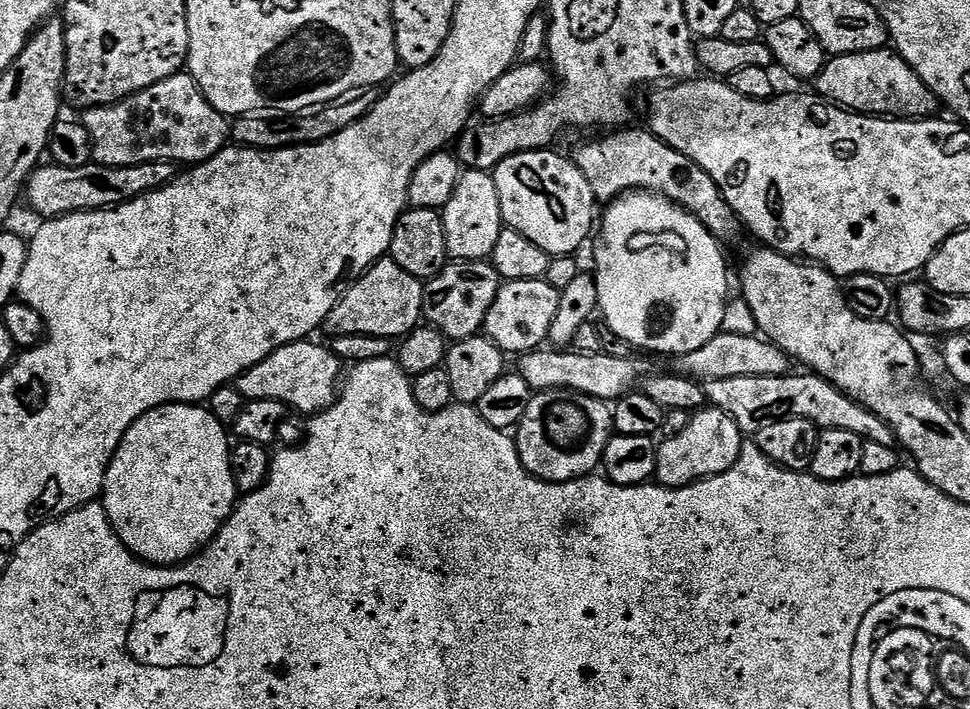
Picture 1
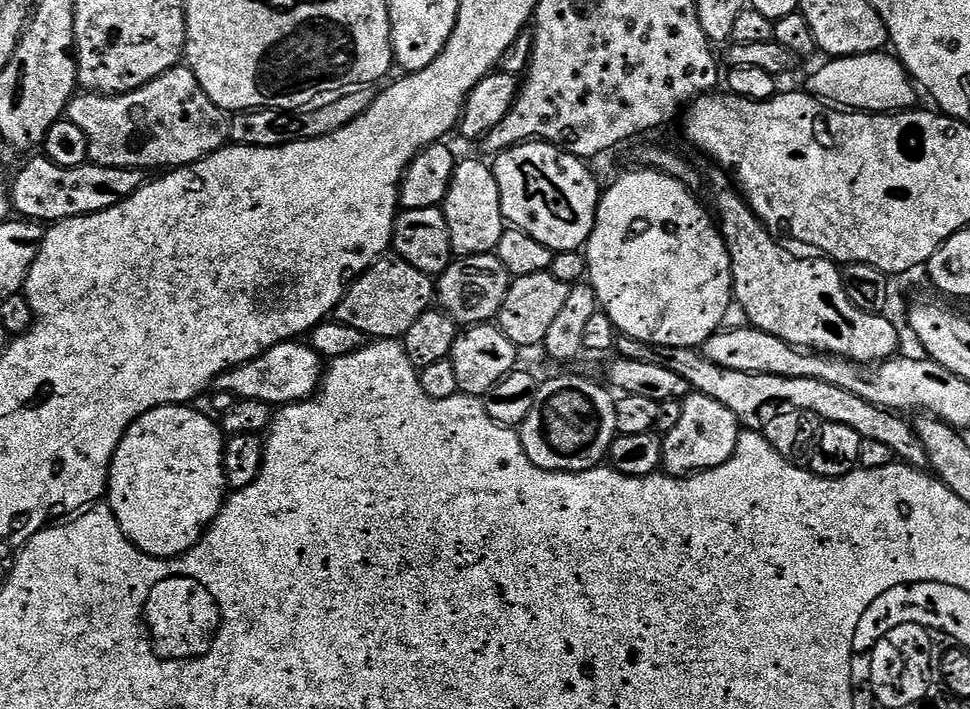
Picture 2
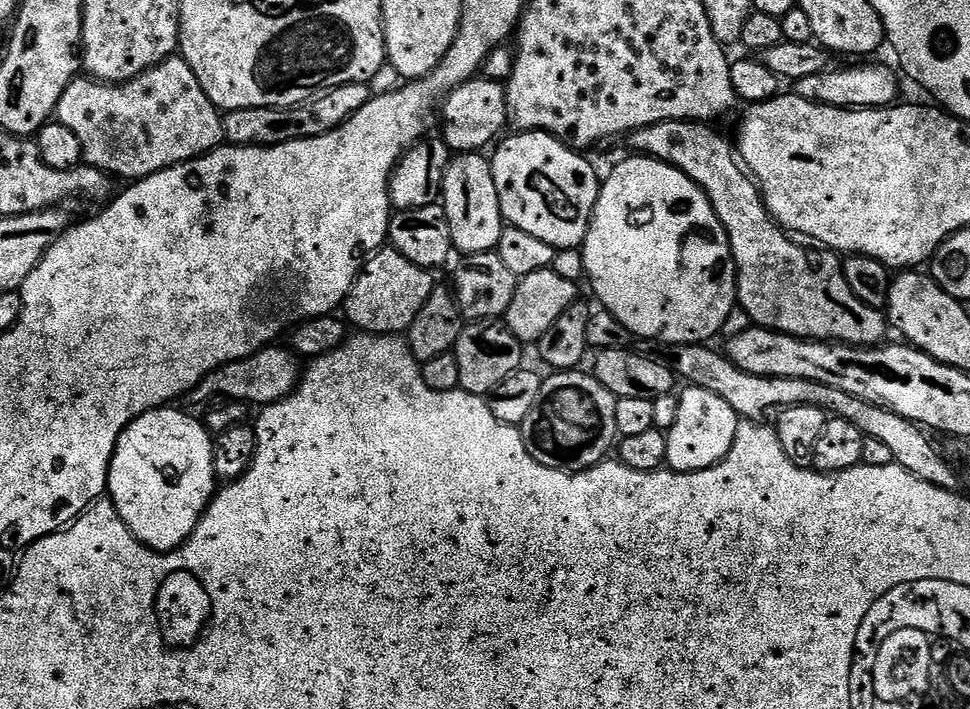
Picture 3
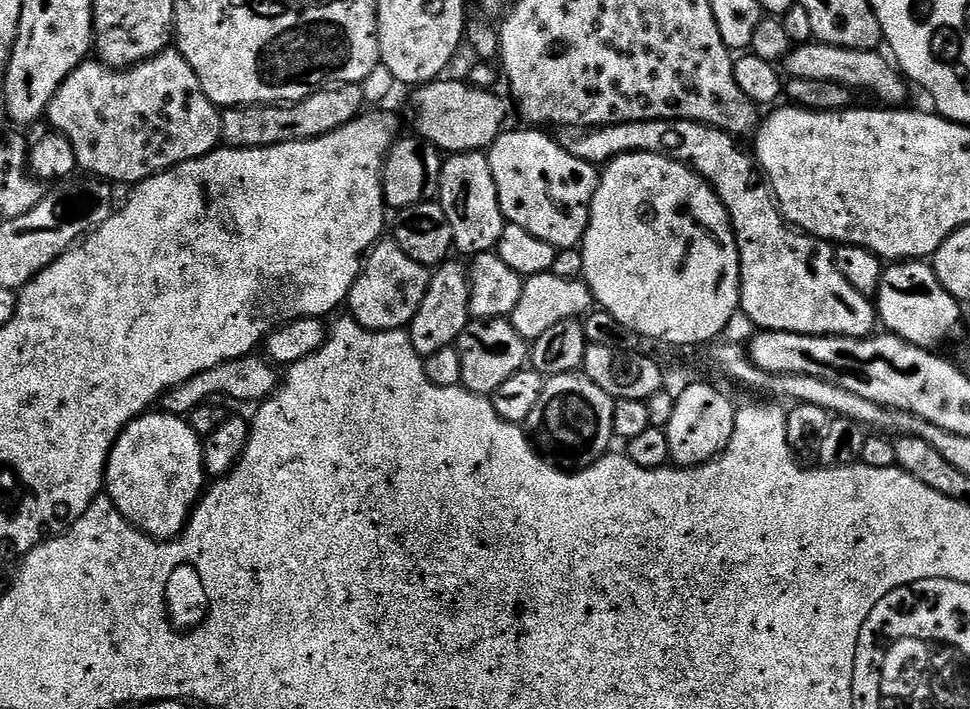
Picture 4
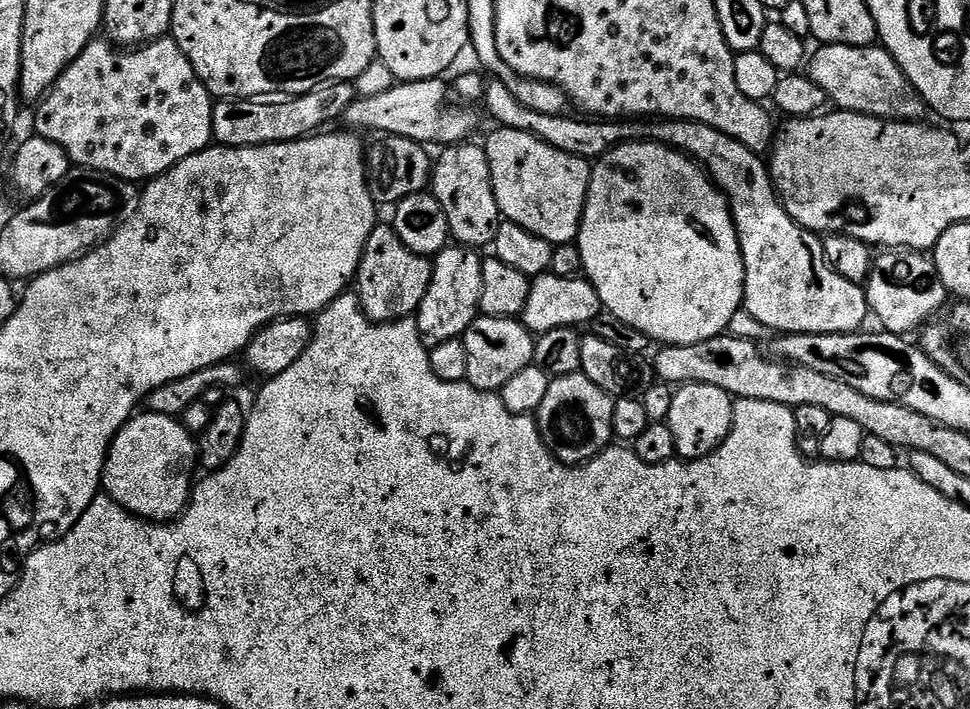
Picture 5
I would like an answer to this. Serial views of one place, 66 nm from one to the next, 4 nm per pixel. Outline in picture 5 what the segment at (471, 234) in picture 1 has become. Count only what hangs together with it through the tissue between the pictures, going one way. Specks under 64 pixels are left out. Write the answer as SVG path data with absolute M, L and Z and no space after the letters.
M461 142L445 147L441 151L444 153L435 157L430 191L438 202L442 202L442 210L446 210L451 239L457 245L484 250L487 244L489 247L495 241L502 217L494 194L488 156L479 143L472 143Z

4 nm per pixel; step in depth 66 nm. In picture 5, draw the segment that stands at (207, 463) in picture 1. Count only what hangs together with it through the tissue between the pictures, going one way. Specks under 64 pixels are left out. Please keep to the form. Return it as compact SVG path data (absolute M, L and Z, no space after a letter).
M150 411L133 415L122 431L114 438L104 463L103 491L126 511L153 522L171 522L188 507L194 479L192 471L198 468L198 444L179 419L159 416Z

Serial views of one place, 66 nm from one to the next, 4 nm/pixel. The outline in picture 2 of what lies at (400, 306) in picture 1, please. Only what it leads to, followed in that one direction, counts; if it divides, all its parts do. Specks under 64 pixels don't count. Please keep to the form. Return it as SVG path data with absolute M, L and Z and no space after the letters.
M381 258L372 267L366 269L361 276L356 277L347 285L344 297L340 299L334 313L335 319L346 326L354 326L365 338L379 338L381 340L400 340L418 322L423 312L429 311L434 300L434 280L422 270L410 266L410 262L399 258Z

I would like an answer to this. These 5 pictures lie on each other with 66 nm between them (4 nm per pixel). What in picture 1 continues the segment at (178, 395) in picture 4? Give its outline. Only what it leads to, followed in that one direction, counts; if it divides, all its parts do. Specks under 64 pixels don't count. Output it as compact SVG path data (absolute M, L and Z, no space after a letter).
M311 339L296 340L274 350L266 358L262 358L262 362L250 366L250 370L241 372L234 381L234 387L244 395L245 401L282 402L297 413L305 412L305 417L308 418L315 416L317 412L324 412L336 401L342 384L342 362L331 347L324 345L323 348L320 344L312 343Z

